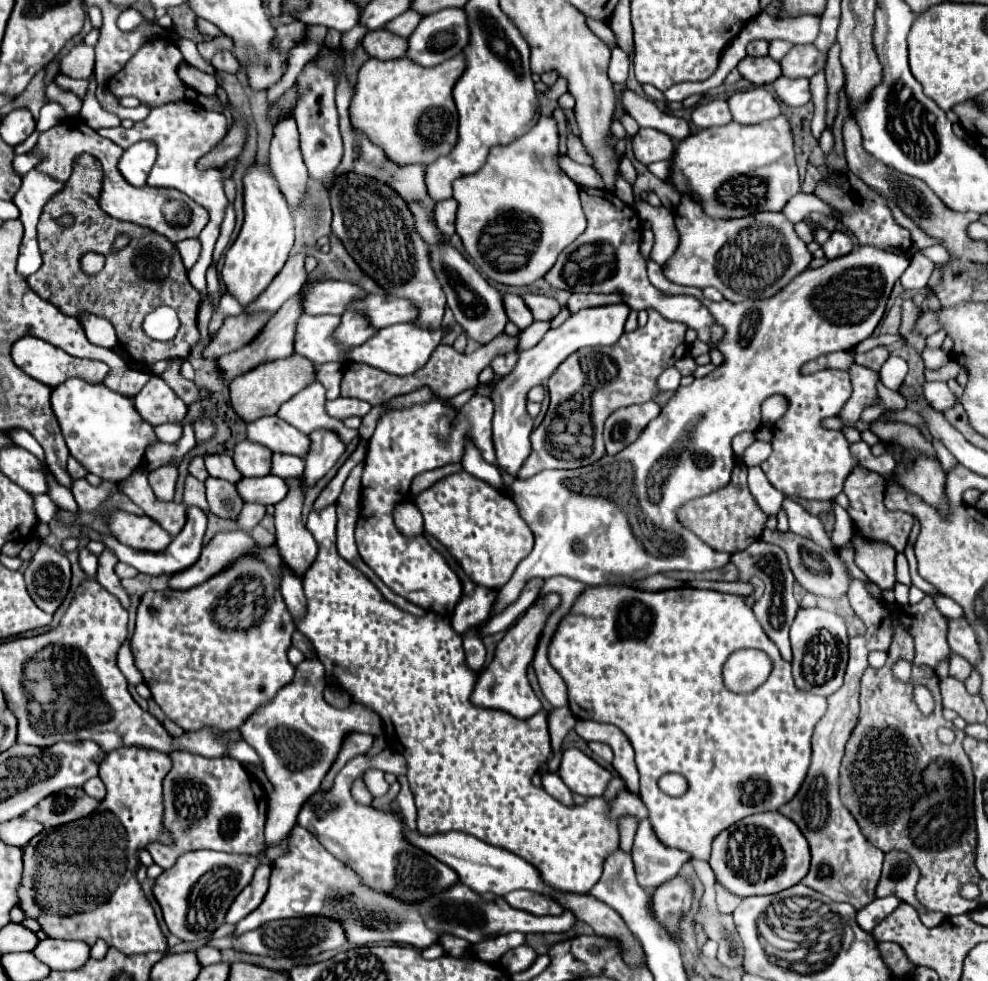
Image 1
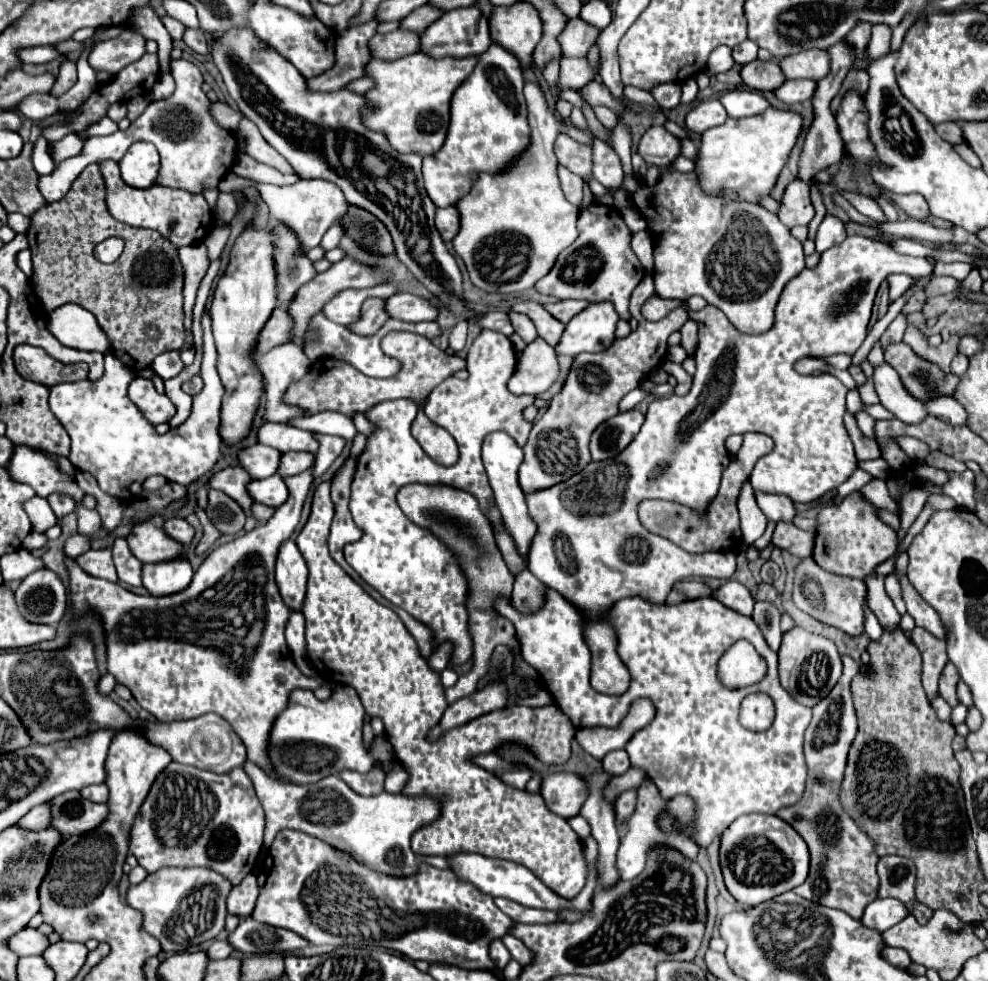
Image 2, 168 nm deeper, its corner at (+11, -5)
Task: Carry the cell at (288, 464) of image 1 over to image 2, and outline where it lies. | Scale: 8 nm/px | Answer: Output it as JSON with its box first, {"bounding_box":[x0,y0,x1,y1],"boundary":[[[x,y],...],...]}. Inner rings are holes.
{"bounding_box":[277,452,315,476],"boundary":[[[285,452],[277,474],[281,474],[281,476],[301,474],[303,470],[309,470],[313,466],[313,462],[315,462],[315,454],[311,454],[311,452]]]}

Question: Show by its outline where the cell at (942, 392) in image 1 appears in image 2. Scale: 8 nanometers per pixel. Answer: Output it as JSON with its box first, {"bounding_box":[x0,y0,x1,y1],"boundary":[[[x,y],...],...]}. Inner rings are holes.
{"bounding_box":[925,398,967,426],"boundary":[[[933,398],[925,406],[931,416],[937,416],[951,426],[967,426],[967,410],[955,398]]]}

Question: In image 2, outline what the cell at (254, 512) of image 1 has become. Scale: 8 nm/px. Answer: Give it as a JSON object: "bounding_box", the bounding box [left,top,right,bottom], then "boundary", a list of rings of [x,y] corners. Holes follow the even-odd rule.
{"bounding_box":[253,502,275,522],"boundary":[[[255,502],[255,506],[253,506],[253,514],[259,522],[267,522],[273,516],[273,512],[275,512],[273,506],[265,506],[265,504],[259,504],[259,502]]]}

